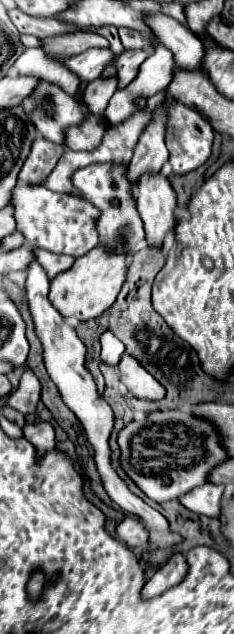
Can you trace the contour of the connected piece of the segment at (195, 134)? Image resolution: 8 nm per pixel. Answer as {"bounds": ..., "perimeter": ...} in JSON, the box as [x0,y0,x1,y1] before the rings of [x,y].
{"bounds":[165,98,211,174],"perimeter":[[[171,98],[165,144],[169,150],[169,164],[173,172],[187,174],[199,168],[211,154],[211,124],[203,116],[195,114],[195,110]]]}

